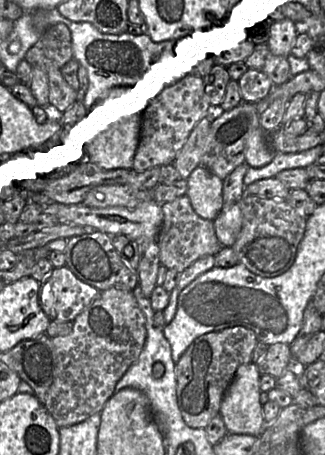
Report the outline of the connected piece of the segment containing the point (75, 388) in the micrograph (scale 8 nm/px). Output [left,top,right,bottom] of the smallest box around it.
[43,287,146,427]

